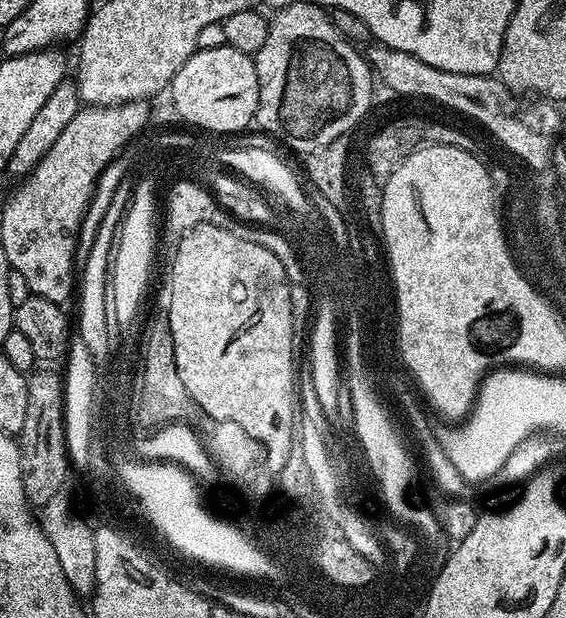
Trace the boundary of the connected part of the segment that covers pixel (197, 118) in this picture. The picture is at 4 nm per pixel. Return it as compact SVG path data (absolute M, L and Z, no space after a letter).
M228 46L194 52L191 59L175 74L171 85L173 108L178 112L178 117L182 121L193 120L197 124L209 124L209 128L241 128L242 124L249 122L250 112L254 112L254 100L259 100L259 82L253 61L253 56Z

